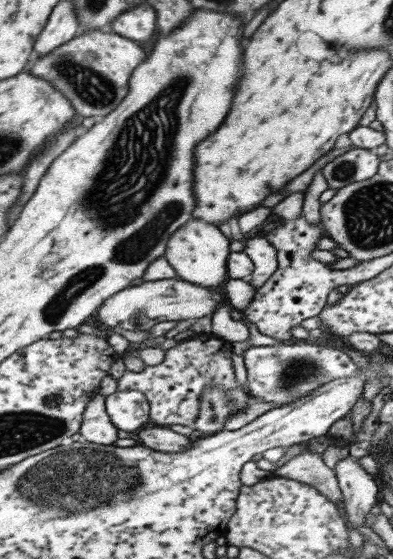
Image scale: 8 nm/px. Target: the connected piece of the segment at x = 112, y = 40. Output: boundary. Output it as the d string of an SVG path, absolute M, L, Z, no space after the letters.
M90 29L80 30L79 33L78 37L60 45L46 57L38 57L30 73L52 81L52 85L56 85L56 89L60 89L60 93L64 93L64 97L72 101L75 113L97 119L110 113L126 97L128 77L146 59L146 53L137 42L109 30Z

